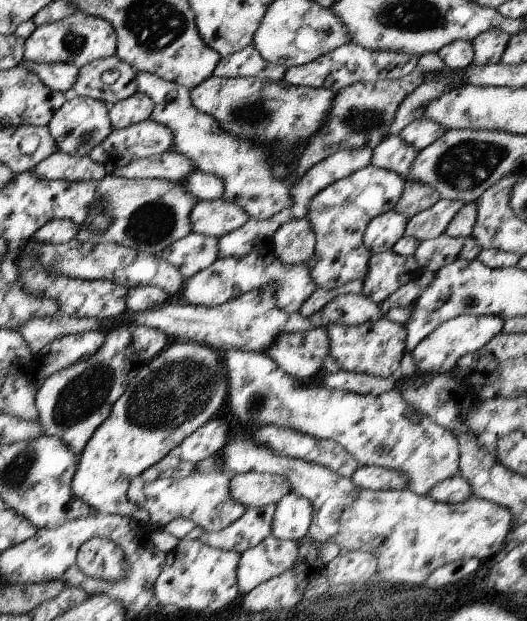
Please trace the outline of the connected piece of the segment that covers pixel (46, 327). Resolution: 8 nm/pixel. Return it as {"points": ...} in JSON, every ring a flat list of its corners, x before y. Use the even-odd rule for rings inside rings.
{"points":[[60,312,50,317,36,317,26,323,22,323,16,332,22,335,28,343,32,357,40,352,40,349,54,339,60,339,64,335,76,335,84,331,98,331,100,323,94,318,78,318,61,314]]}

